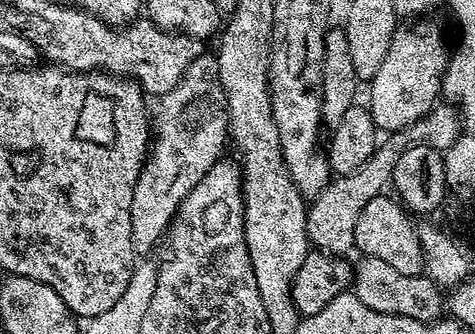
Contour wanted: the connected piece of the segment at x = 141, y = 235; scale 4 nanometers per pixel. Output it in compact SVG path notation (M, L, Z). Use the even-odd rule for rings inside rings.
M202 53L183 73L183 77L167 94L156 100L155 118L151 123L151 146L146 154L139 177L135 181L135 193L131 197L131 245L138 256L150 254L153 245L166 234L172 224L181 202L203 181L207 169L222 158L224 147L227 147L229 131L229 114L225 90L219 81L217 57L213 53Z

